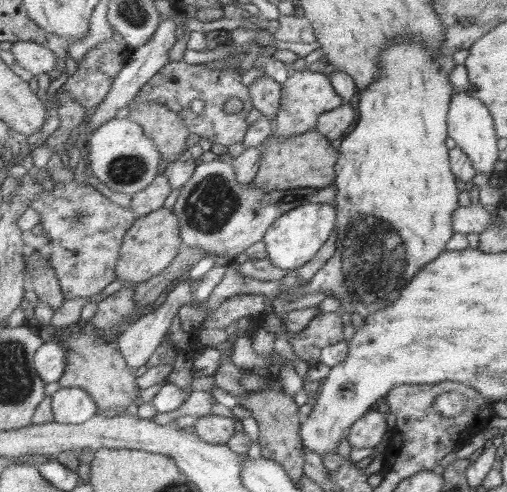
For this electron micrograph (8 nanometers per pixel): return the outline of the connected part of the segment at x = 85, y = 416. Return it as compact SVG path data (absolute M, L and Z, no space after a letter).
M61 387L51 394L51 410L56 422L83 424L99 414L96 400L83 388Z

